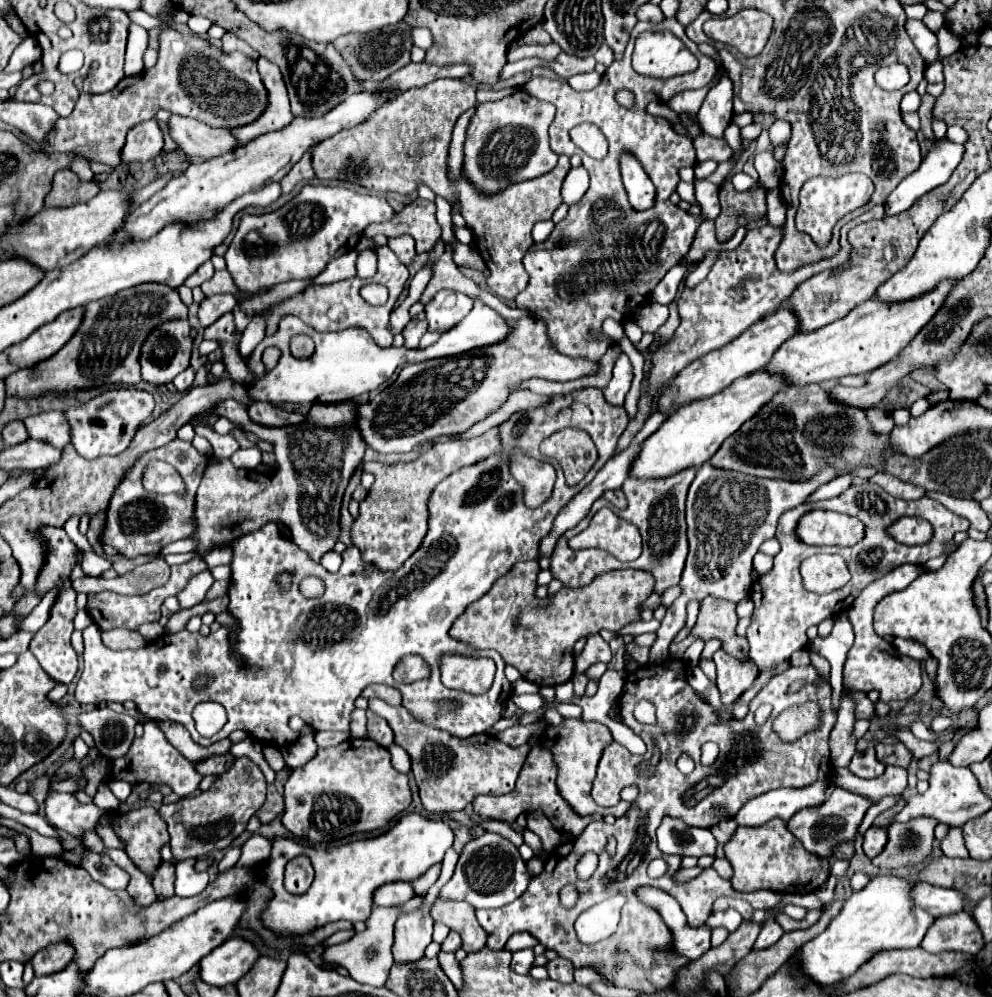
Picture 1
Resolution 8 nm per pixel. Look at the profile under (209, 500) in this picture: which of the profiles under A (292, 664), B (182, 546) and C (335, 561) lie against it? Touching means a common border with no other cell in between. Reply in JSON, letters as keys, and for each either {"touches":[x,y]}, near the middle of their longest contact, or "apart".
{"A":{"touches":[302,550]},"B":{"touches":[197,541]},"C":{"touches":[324,554]}}

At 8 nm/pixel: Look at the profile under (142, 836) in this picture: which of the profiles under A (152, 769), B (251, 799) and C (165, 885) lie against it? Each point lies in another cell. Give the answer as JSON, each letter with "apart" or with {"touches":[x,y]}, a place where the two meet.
{"A":"apart","B":{"touches":[165,824]},"C":{"touches":[157,867]}}

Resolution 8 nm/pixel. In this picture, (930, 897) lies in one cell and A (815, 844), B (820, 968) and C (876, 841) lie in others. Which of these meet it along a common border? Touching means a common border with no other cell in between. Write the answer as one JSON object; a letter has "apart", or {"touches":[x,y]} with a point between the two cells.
{"A":"apart","B":{"touches":[921,905]},"C":"apart"}

